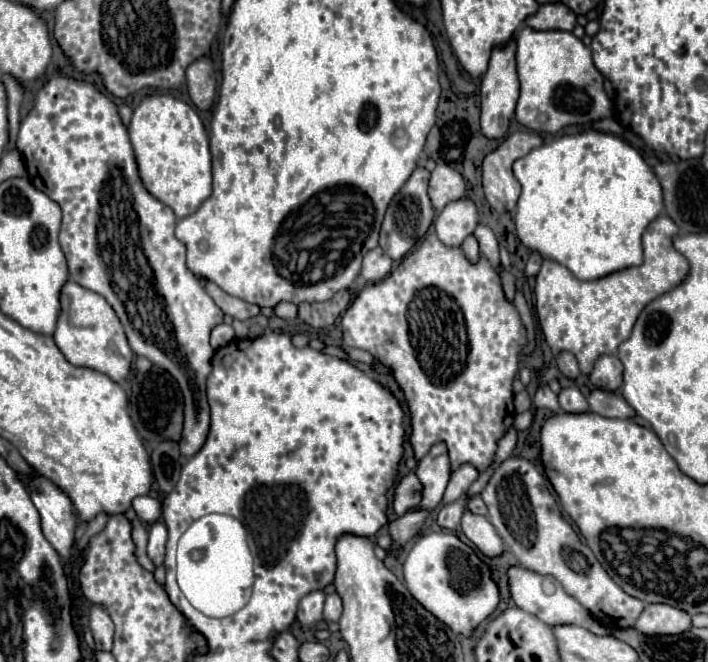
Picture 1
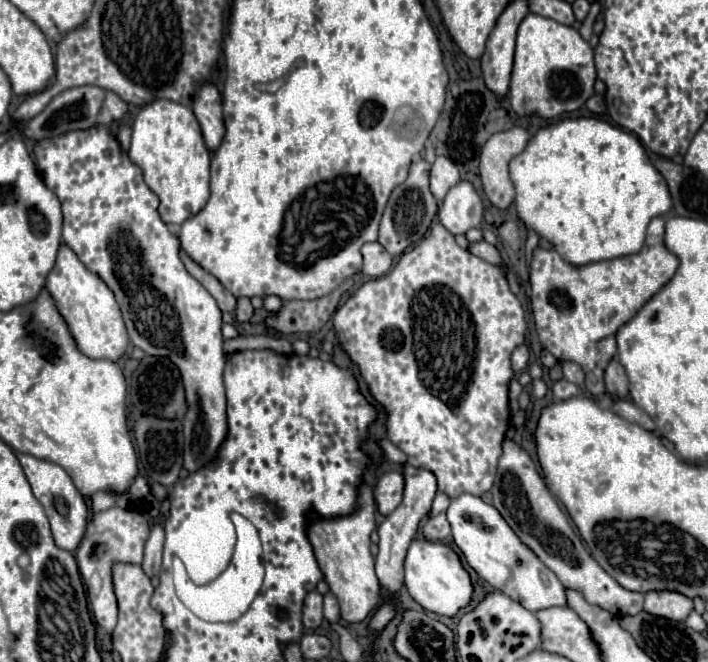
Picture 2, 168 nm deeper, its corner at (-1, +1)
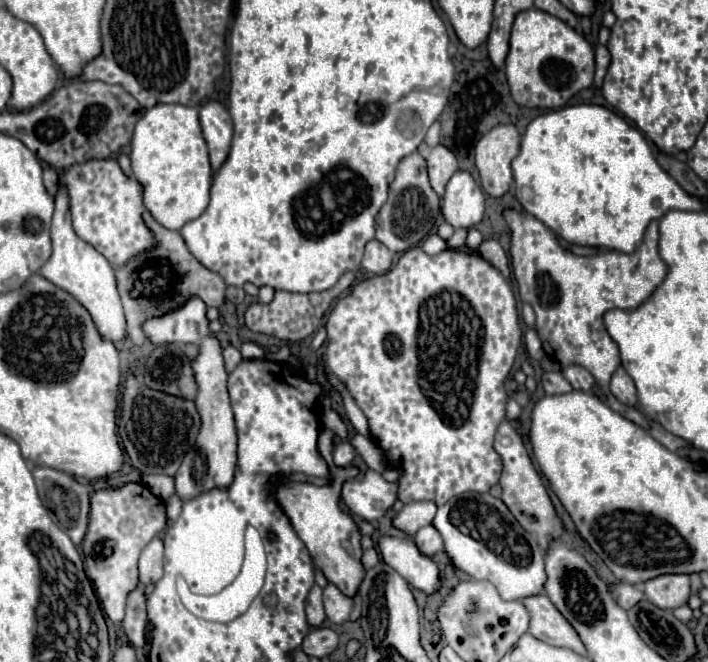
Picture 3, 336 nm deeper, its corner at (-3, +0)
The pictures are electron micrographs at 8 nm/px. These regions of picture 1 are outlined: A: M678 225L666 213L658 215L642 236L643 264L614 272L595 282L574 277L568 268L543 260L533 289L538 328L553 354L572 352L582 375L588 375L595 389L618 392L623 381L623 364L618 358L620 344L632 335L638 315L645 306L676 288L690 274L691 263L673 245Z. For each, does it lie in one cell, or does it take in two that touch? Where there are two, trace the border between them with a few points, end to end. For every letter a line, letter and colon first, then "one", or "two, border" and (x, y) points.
A: two, border (616, 355), (614, 353), (602, 353), (593, 362), (588, 375)

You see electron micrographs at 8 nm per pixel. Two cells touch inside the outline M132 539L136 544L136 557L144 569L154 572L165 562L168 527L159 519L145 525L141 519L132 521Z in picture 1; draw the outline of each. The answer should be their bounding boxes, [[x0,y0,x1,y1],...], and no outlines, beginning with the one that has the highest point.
[[132,519,157,572],[146,519,168,566]]

